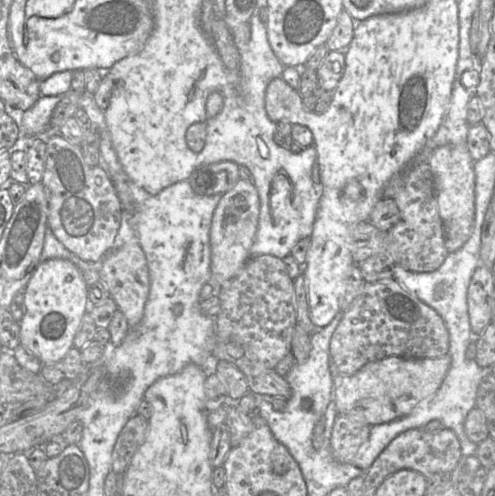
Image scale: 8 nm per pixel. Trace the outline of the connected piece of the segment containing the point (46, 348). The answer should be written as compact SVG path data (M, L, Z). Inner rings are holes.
M67 259L39 261L24 289L24 315L20 320L19 343L31 351L42 364L61 361L73 346L75 333L86 312L87 284L78 267Z

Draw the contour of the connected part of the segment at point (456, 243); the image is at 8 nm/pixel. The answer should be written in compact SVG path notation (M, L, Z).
M443 145L430 154L429 165L433 174L438 210L443 222L445 246L448 253L461 248L469 239L475 216L474 160L467 145Z

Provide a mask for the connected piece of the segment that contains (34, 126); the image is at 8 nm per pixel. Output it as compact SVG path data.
M41 95L36 103L23 112L21 133L30 137L46 137L53 131L50 127L54 108L62 99L62 95Z

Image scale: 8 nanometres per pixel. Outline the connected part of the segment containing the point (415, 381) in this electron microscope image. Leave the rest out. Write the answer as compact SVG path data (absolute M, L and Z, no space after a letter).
M448 354L438 358L388 356L365 364L354 374L343 375L330 356L329 369L337 411L370 426L406 416L417 403L438 390L450 364Z

